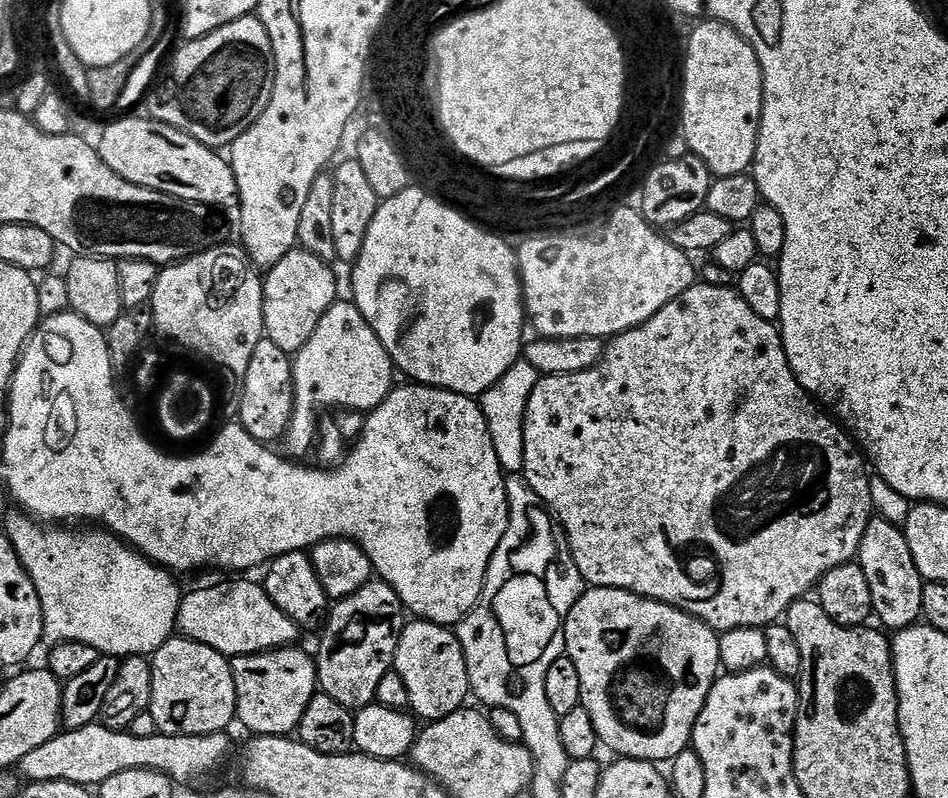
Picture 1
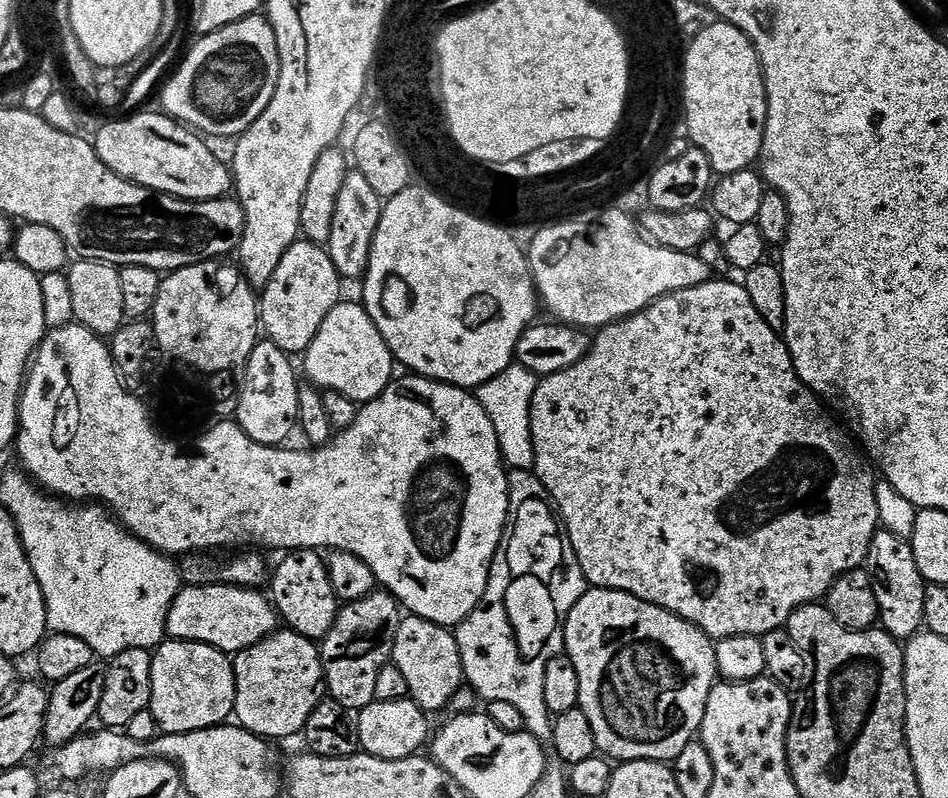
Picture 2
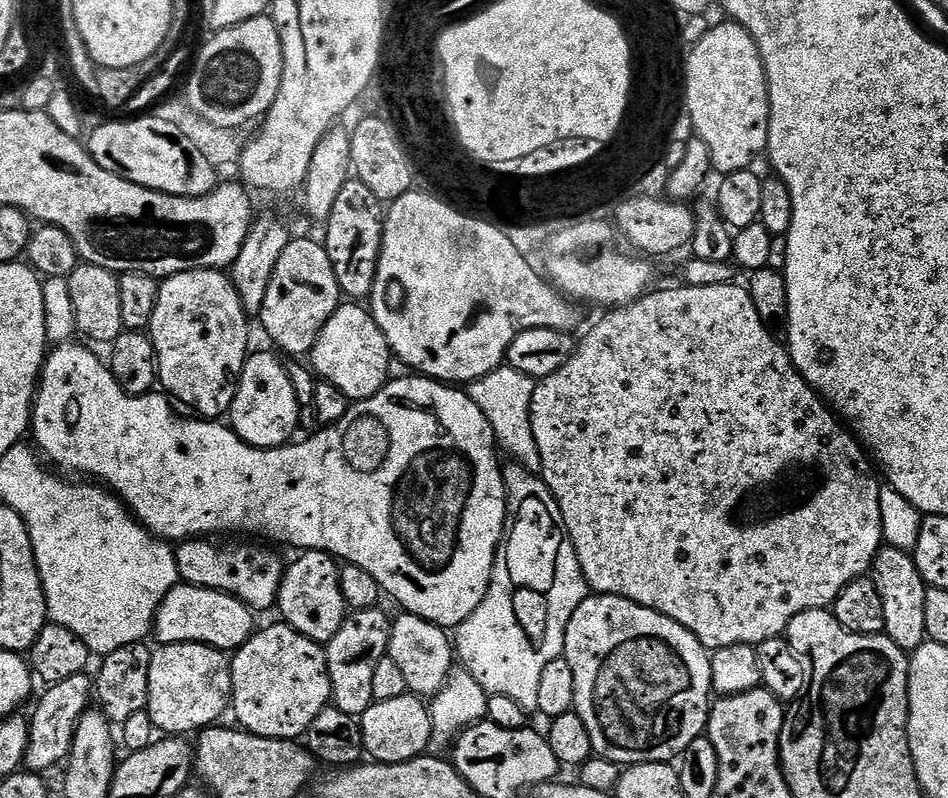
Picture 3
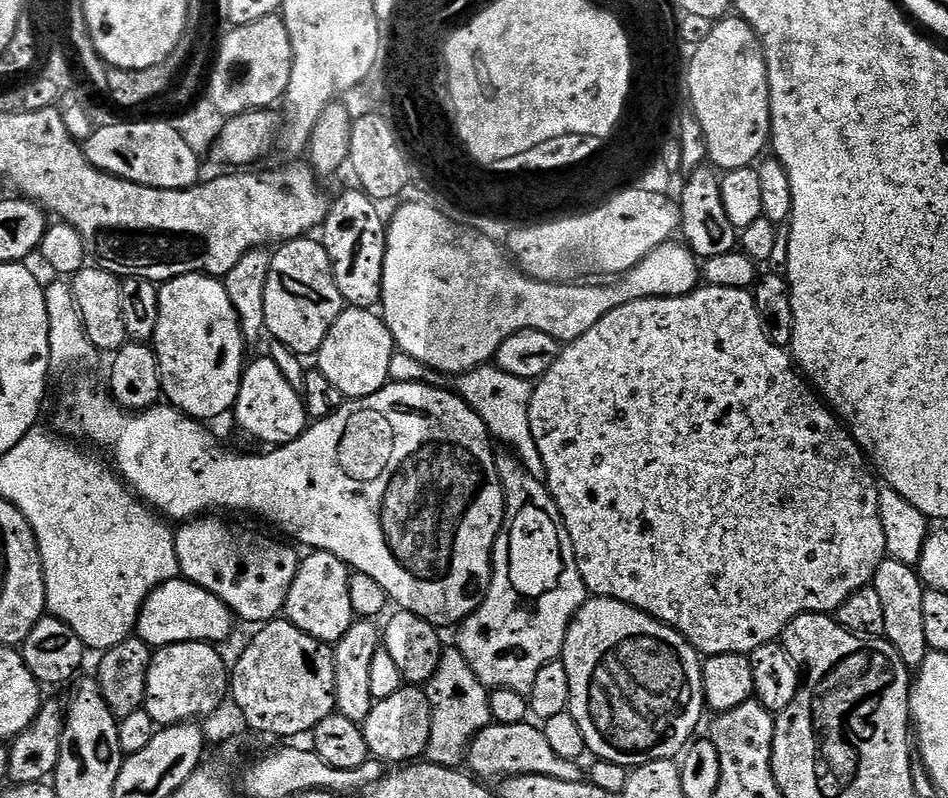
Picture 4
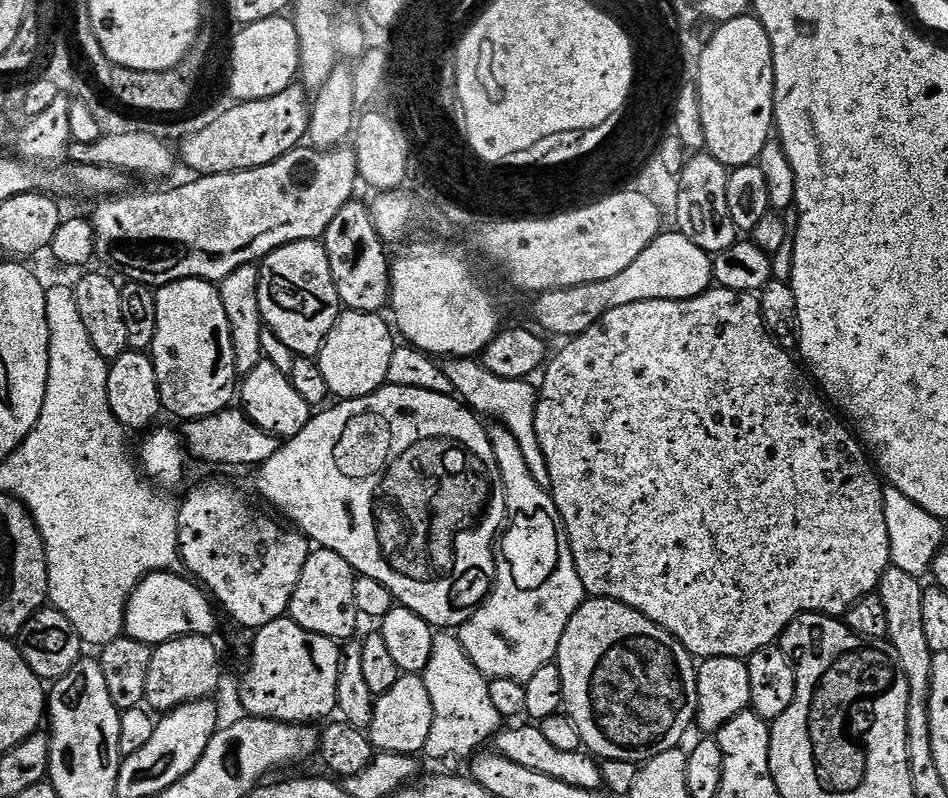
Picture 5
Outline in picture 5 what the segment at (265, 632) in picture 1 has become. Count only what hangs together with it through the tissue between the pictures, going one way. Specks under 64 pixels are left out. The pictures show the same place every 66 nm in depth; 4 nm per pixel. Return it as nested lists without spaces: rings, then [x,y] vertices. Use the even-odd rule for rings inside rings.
[[[175,571],[152,572],[132,591],[132,597],[129,598],[124,611],[126,635],[153,646],[165,644],[167,640],[176,640],[179,636],[213,635],[217,609],[209,593],[187,575],[184,575],[185,577],[176,575]]]

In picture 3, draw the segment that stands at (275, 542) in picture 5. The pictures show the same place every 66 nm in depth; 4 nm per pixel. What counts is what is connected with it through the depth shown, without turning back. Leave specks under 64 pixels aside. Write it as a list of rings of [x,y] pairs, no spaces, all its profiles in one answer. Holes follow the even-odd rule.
[[[197,538],[183,541],[175,549],[181,581],[230,594],[257,613],[266,611],[268,607],[271,609],[278,598],[285,561],[280,561],[270,549],[255,548],[252,544],[212,543],[216,542],[208,538]]]

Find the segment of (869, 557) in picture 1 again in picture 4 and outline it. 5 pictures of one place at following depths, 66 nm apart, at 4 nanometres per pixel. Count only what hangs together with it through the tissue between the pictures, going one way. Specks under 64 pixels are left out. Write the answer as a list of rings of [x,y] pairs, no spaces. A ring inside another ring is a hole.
[[[885,558],[881,560],[874,574],[871,587],[878,590],[878,599],[882,601],[882,611],[886,617],[883,639],[888,640],[890,646],[894,646],[894,650],[898,650],[898,658],[902,658],[902,662],[908,669],[919,668],[930,651],[922,619],[922,598],[926,585],[921,580],[919,571],[910,565],[903,565],[902,562]]]

